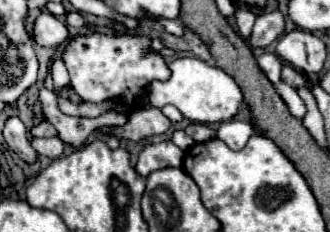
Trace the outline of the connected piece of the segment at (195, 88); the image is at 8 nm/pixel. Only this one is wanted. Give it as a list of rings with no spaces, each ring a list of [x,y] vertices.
[[[178,58],[170,64],[170,70],[172,76],[166,82],[156,80],[150,84],[148,98],[152,106],[162,108],[166,104],[172,104],[184,114],[184,118],[200,124],[216,124],[234,118],[242,102],[242,92],[238,84],[224,70],[216,66],[208,66],[198,58]]]

